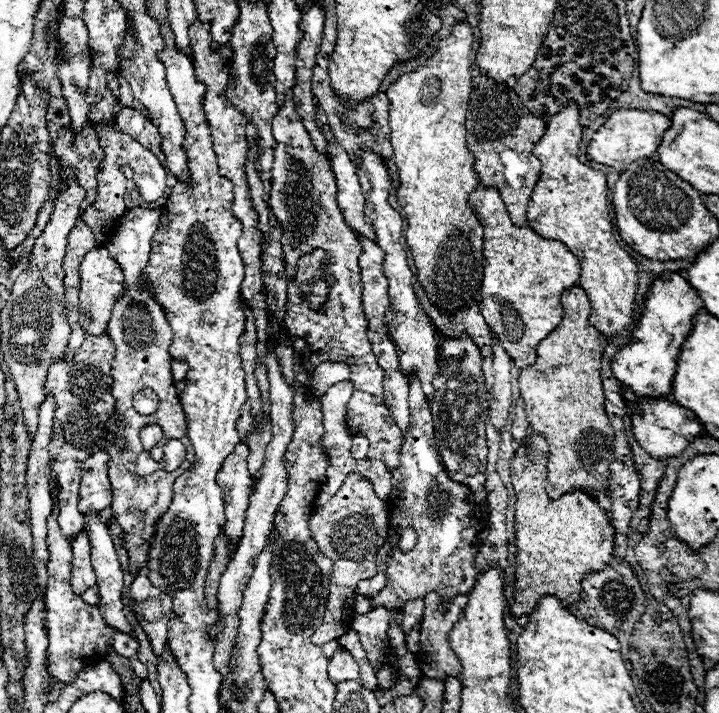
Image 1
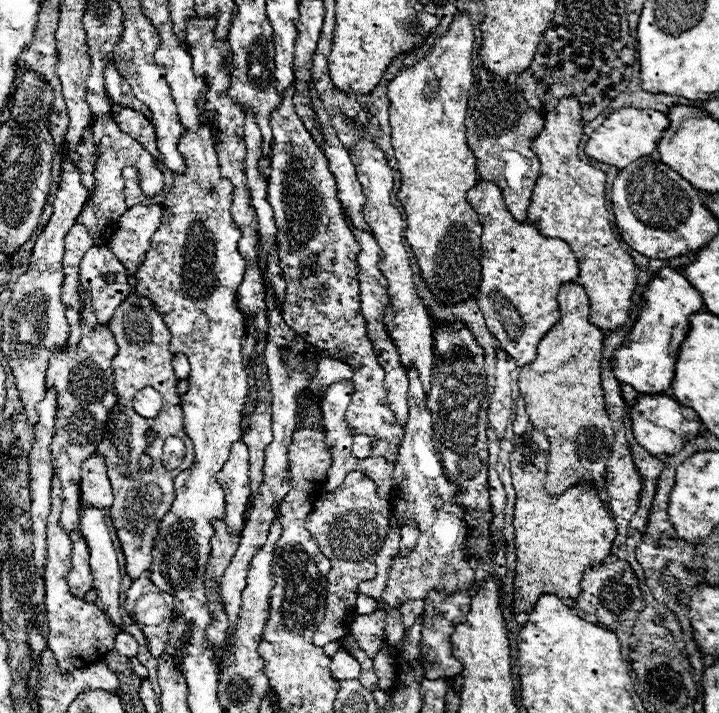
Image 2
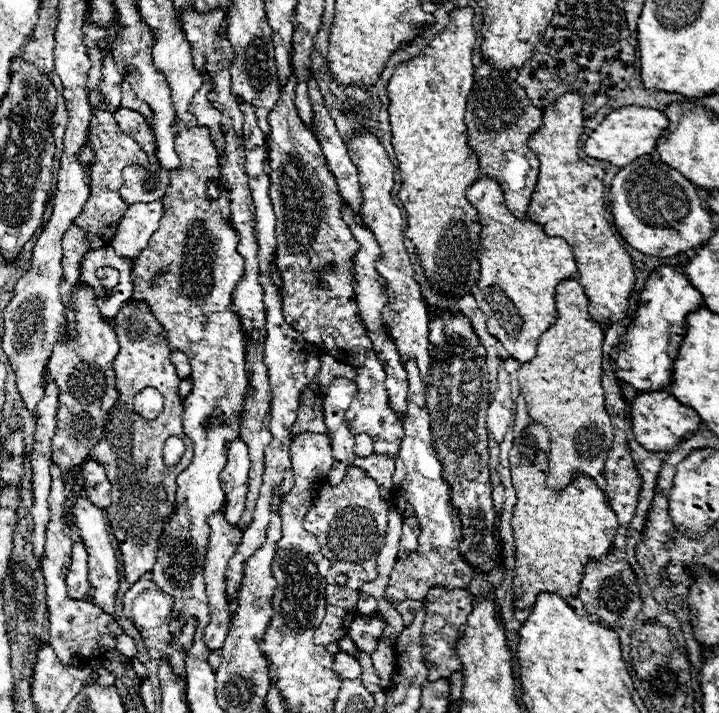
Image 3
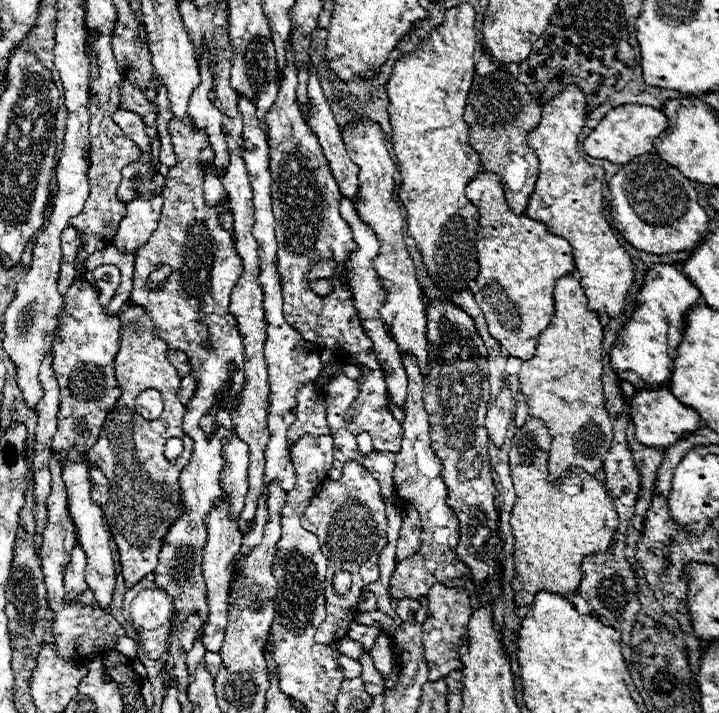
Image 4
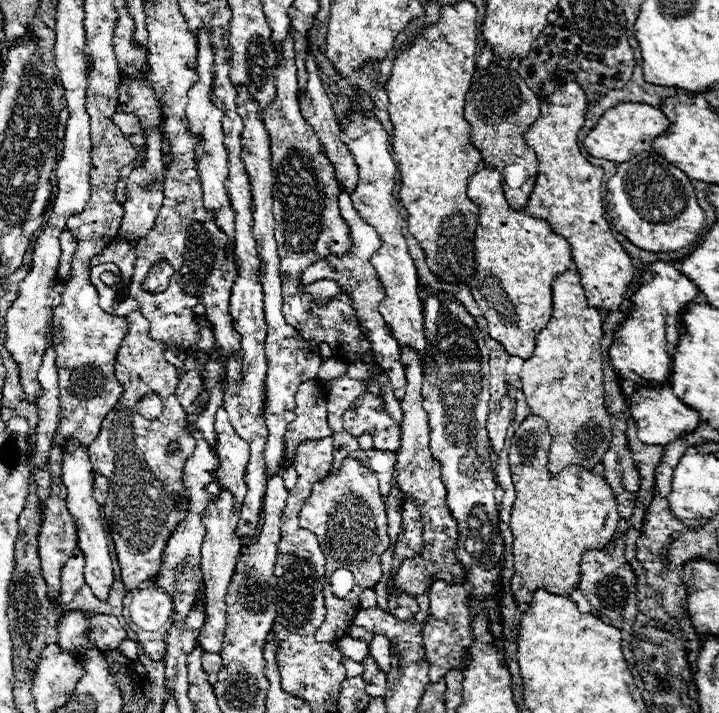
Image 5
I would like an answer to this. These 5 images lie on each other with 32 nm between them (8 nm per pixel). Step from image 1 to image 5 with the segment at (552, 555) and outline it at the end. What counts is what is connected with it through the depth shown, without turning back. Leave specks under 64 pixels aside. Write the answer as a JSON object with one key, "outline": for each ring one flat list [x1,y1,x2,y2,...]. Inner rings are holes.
{"outline":[[530,414,520,422,520,428,514,430,514,436,510,438,510,470,512,480,516,488,516,502,512,506,510,516,510,528,512,528,512,554,514,554,514,576,510,580,512,592,516,602,530,602,536,588,544,588,552,594,570,594,578,582,580,582,580,560,584,556,584,550,606,546,606,542,614,536,618,526,618,506,616,496,608,482,578,466,570,464,560,474,552,476,548,472,548,450,550,450,550,434,548,424,542,416]]}

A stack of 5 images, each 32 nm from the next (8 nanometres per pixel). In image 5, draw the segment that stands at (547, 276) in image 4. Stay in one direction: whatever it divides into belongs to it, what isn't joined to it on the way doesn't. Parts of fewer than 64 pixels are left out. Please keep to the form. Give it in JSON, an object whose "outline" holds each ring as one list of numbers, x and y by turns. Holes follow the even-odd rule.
{"outline":[[480,166,468,184,468,198,478,206,478,226,474,234,476,272,468,286,488,320,488,334,496,338,512,356,530,358,536,334,552,316,552,280,574,266,570,244,552,232,542,218,532,218,524,210,512,210,502,188,502,174]]}

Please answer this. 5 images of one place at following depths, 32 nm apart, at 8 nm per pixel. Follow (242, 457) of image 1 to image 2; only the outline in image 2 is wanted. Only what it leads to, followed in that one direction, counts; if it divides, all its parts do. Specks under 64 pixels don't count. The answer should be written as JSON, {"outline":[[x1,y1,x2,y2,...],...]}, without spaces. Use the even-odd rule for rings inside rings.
{"outline":[[238,440,232,444,228,460,220,470,220,486,226,492,226,522,232,532,240,532,244,526,244,512,250,494,250,478,248,478,248,446]]}

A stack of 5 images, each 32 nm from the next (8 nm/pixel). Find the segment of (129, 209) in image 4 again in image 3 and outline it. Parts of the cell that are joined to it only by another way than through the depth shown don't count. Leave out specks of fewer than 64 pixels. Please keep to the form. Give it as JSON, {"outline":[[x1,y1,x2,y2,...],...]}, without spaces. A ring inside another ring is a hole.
{"outline":[[162,200,130,204,112,238,116,254,136,260,140,250,148,246,148,238,158,230,160,216,162,216]]}

